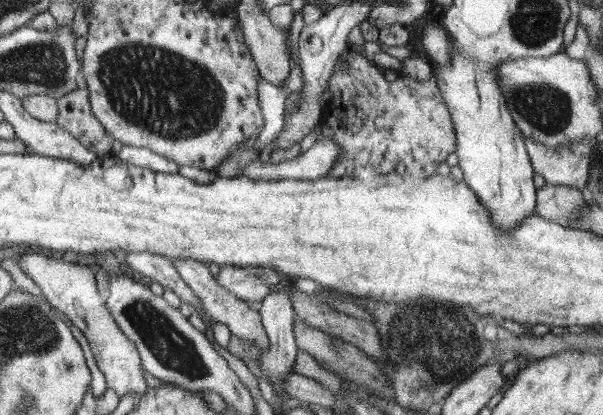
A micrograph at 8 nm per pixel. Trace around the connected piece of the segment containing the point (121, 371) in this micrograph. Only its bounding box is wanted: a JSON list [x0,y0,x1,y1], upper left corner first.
[16,253,148,398]

